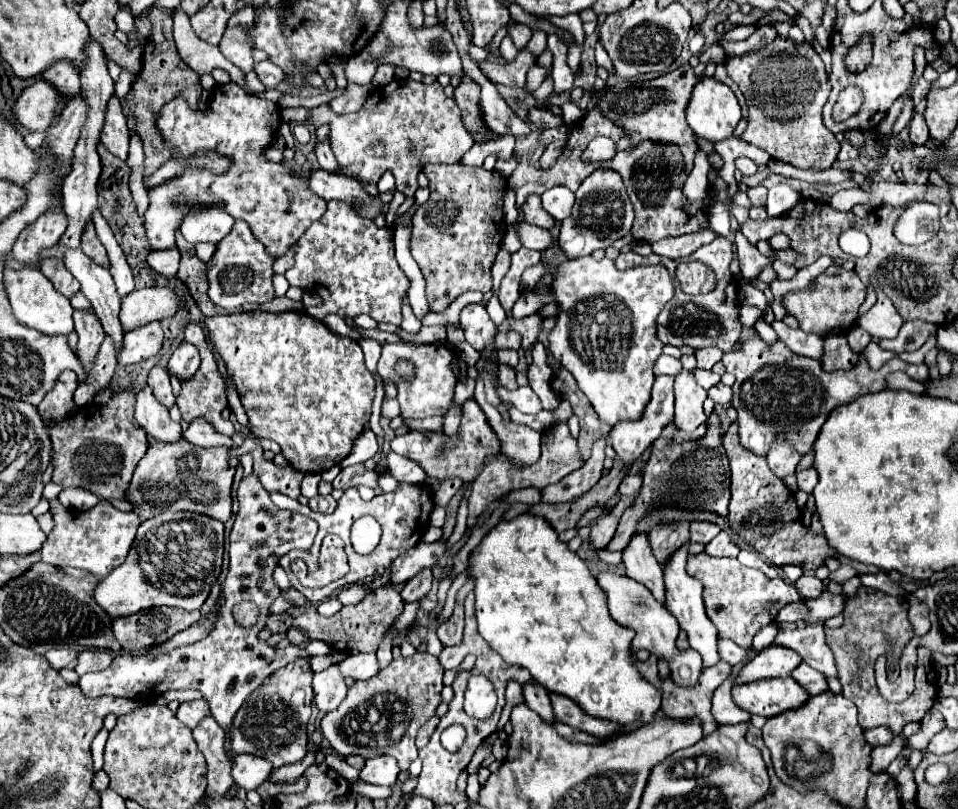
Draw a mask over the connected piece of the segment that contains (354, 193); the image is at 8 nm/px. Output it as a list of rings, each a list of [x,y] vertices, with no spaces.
[[[325,169],[309,171],[309,189],[325,201],[339,199],[339,201],[347,201],[347,205],[353,205],[357,201],[363,205],[359,215],[369,217],[369,219],[375,219],[377,215],[380,215],[381,206],[389,203],[395,192],[393,190],[378,194],[371,199],[363,191],[363,187],[355,183],[355,179],[347,179],[345,175],[337,175],[337,173],[327,173]]]

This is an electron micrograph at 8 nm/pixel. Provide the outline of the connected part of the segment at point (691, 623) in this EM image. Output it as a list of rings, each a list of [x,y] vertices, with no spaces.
[[[689,543],[681,545],[661,567],[663,567],[663,579],[665,579],[665,605],[667,609],[677,617],[681,629],[687,631],[689,635],[689,643],[695,651],[701,653],[703,657],[703,667],[711,667],[719,663],[719,655],[717,655],[717,629],[715,625],[709,621],[709,617],[705,615],[705,607],[703,607],[703,585],[699,583],[699,579],[691,577],[685,571],[687,565],[687,555],[689,555]]]

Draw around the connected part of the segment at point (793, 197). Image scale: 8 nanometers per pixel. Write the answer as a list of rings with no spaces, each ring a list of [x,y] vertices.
[[[777,183],[769,191],[765,209],[767,209],[769,215],[779,217],[779,215],[785,215],[799,201],[801,201],[801,193],[793,185],[789,185],[789,183]]]

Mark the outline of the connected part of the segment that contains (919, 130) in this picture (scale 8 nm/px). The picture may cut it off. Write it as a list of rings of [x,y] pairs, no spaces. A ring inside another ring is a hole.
[[[915,113],[909,123],[909,139],[911,143],[917,143],[917,145],[923,145],[929,139],[929,131],[921,113]]]

